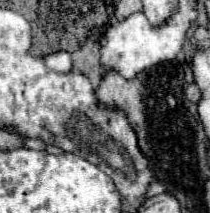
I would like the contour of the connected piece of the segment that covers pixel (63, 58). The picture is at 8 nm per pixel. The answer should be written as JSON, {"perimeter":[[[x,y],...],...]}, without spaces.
{"perimeter":[[[58,51],[58,53],[52,53],[52,55],[44,57],[44,63],[46,63],[50,69],[58,71],[58,73],[66,73],[66,71],[72,69],[72,57],[70,57],[70,53],[66,53],[66,51]]]}

